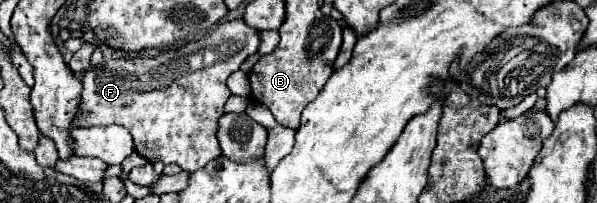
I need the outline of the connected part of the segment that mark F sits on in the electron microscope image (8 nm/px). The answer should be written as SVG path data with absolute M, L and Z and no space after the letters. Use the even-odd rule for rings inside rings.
M242 19L218 23L200 41L186 43L176 51L164 51L158 57L114 59L84 73L80 105L74 115L74 127L122 125L134 137L136 151L150 163L176 163L184 171L198 171L220 155L216 139L218 119L224 103L232 95L226 87L230 73L238 71L242 61L258 51L258 31ZM190 53L214 53L214 61L190 73L186 59ZM110 121L110 123L102 123Z

